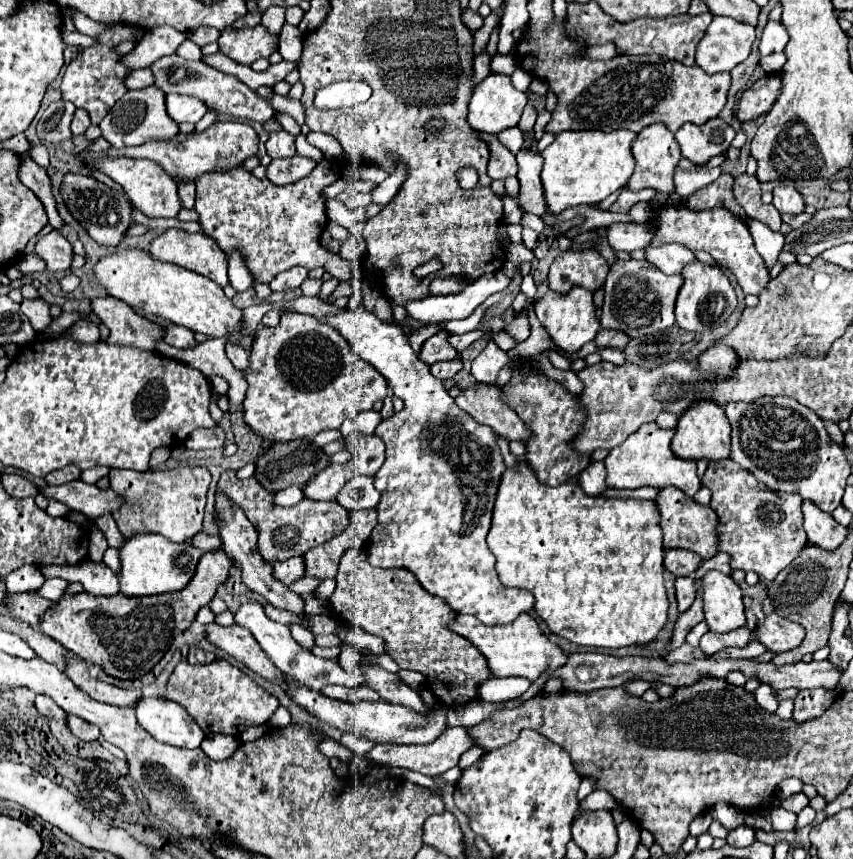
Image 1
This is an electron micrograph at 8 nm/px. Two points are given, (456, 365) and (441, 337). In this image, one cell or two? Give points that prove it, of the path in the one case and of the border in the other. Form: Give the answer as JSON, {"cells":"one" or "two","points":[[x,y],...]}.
{"cells":"two","points":[[430,367],[433,364],[436,364],[437,362],[455,359]]}

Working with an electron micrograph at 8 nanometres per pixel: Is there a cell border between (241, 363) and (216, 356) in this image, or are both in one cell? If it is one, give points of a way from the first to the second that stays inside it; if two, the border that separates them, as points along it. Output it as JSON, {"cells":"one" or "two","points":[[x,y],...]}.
{"cells":"two","points":[[229,341],[226,344],[227,358],[235,367],[235,370],[238,370],[240,373],[243,373]]}

